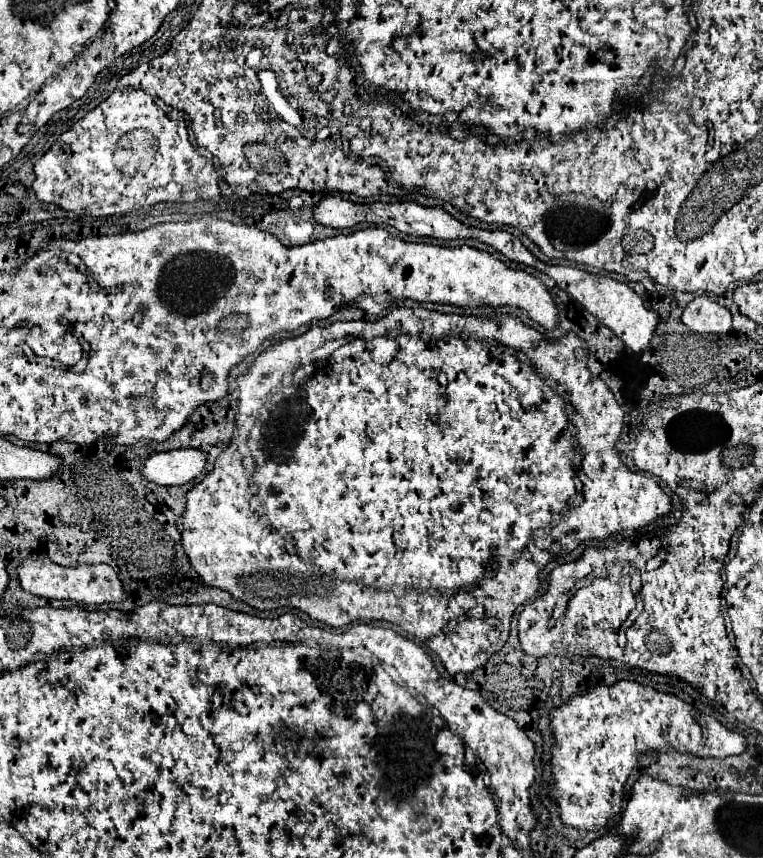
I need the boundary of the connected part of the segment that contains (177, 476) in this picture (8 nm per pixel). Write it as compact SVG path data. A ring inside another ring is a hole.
M196 448L152 454L142 462L142 476L160 486L184 486L204 472L206 454Z

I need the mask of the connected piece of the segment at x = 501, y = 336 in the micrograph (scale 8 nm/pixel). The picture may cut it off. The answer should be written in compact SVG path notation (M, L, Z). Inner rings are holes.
M414 308L410 310L410 314L406 310L404 314L398 316L400 318L396 318L396 312L392 312L373 322L338 321L328 328L312 326L308 332L284 340L280 344L274 344L264 354L260 354L250 372L238 378L240 410L236 416L236 432L230 448L226 448L224 454L218 456L214 470L206 474L204 480L198 482L188 492L186 512L184 516L180 516L176 524L180 526L186 554L204 584L222 588L230 592L234 598L250 604L252 608L258 610L276 610L282 606L296 608L306 612L312 620L320 620L330 626L348 626L358 620L372 620L372 622L382 620L398 624L408 634L424 642L430 650L434 650L440 656L446 672L454 676L458 672L472 672L480 668L494 652L498 652L506 644L512 614L520 604L524 604L536 594L540 584L538 574L548 562L570 553L586 538L602 540L620 530L640 528L644 524L650 524L654 518L670 512L670 498L668 494L662 492L656 480L630 472L618 458L614 442L618 442L622 432L624 410L616 402L610 388L600 378L592 376L592 372L586 368L588 348L586 342L578 338L574 332L568 332L566 336L562 336L562 340L550 344L548 340L542 338L540 332L524 326L520 318L510 314L494 318L474 318L474 316L440 314L426 308ZM256 424L258 424L256 446L248 446L248 434Z

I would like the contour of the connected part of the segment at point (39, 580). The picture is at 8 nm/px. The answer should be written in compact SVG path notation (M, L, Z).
M24 560L18 568L18 578L22 590L44 596L50 600L76 600L82 604L104 604L104 602L124 602L126 592L122 588L120 578L108 564L96 564L96 566L76 566L76 568L64 568L50 560Z

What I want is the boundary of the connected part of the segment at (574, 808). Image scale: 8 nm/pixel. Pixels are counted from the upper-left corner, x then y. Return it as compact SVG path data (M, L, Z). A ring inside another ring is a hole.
M622 680L614 686L596 686L586 694L572 696L570 702L550 712L550 724L556 738L556 746L552 748L552 774L556 782L552 786L552 798L560 806L562 822L586 832L602 830L616 814L620 814L624 782L636 766L638 756L648 748L662 750L666 746L674 746L678 752L694 752L696 756L714 758L726 758L746 750L744 736L728 730L716 718L692 712L690 704L672 694L662 694L654 688L646 688L628 680Z

